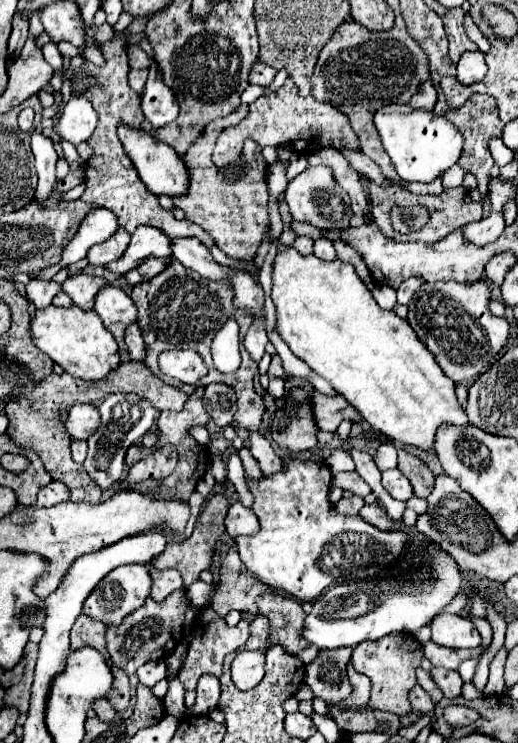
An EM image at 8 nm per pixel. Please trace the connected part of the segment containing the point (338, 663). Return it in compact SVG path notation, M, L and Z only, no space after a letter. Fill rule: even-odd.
M353 648L343 650L321 650L321 654L307 664L305 684L311 688L315 698L335 706L347 700L353 692L347 678L347 660Z

